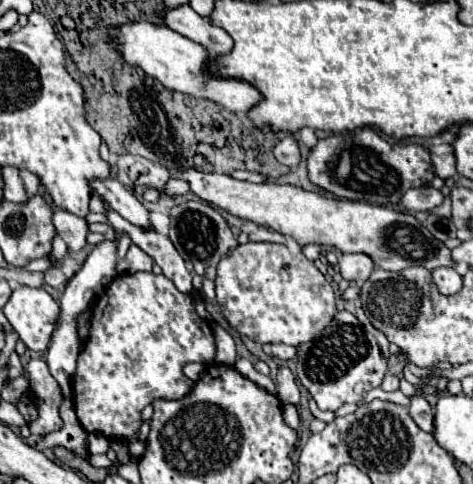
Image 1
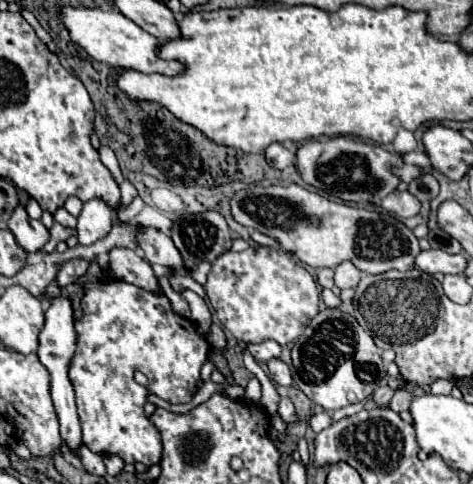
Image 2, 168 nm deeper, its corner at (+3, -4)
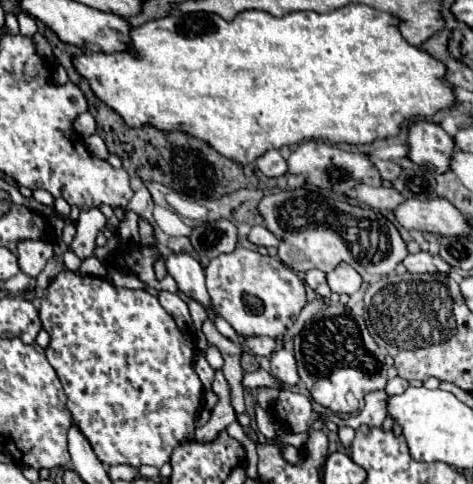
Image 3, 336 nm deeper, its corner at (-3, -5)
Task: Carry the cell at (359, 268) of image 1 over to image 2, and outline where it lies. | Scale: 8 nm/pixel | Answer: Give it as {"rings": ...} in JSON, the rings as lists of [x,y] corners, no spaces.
{"rings":[[[343,261],[343,263],[339,263],[339,265],[335,267],[335,285],[337,285],[339,289],[357,287],[359,279],[361,279],[361,271],[359,271],[353,263]]]}

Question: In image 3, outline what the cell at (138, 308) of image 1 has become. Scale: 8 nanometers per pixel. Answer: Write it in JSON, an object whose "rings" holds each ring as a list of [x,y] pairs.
{"rings":[[[63,270],[45,288],[39,320],[51,334],[51,344],[45,348],[45,354],[67,394],[71,420],[105,466],[129,464],[139,468],[151,464],[161,468],[169,462],[177,444],[193,440],[195,416],[203,408],[205,394],[193,364],[197,348],[193,338],[175,326],[175,320],[153,294],[117,288],[97,276]]]}

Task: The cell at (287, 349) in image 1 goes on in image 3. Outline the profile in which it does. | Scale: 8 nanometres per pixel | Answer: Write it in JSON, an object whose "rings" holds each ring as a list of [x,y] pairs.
{"rings":[[[247,336],[245,338],[245,346],[259,356],[271,356],[271,352],[275,350],[275,340],[267,338],[267,336]]]}

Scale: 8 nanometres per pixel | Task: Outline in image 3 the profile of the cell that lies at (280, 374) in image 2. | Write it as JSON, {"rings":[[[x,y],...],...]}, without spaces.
{"rings":[[[277,348],[271,354],[271,374],[275,378],[279,378],[287,386],[295,386],[299,382],[297,364],[295,364],[295,358],[293,358],[293,354],[289,350]]]}

